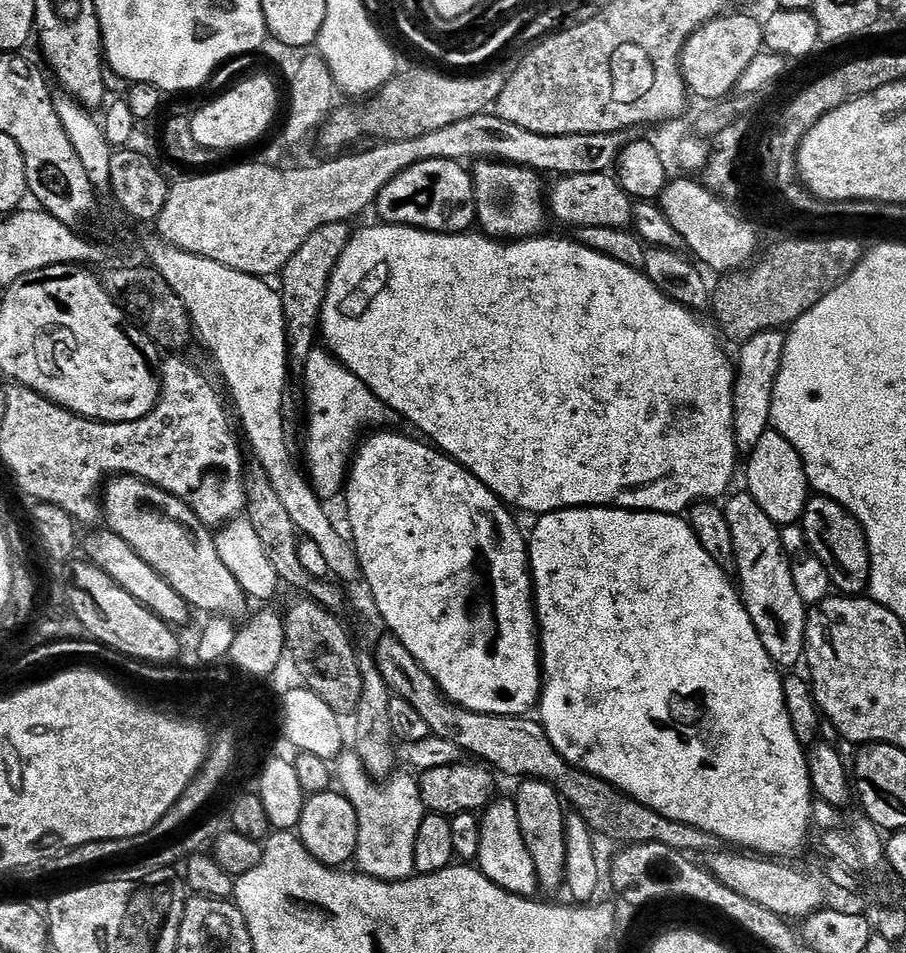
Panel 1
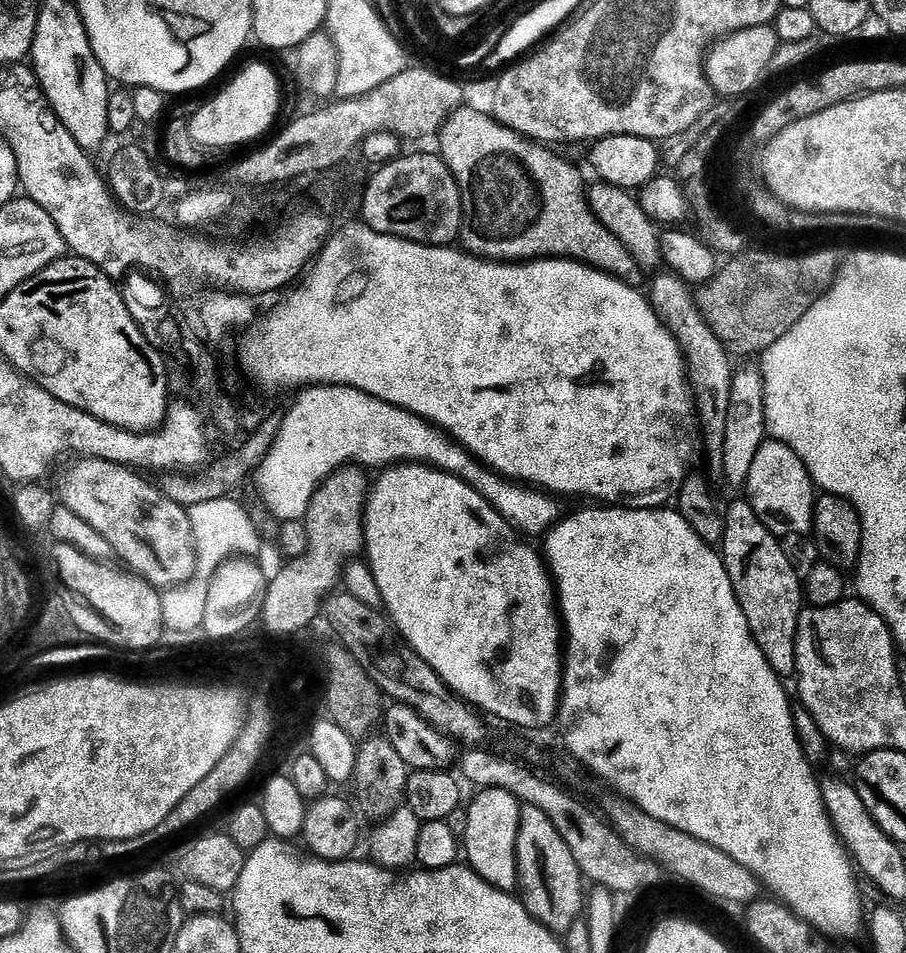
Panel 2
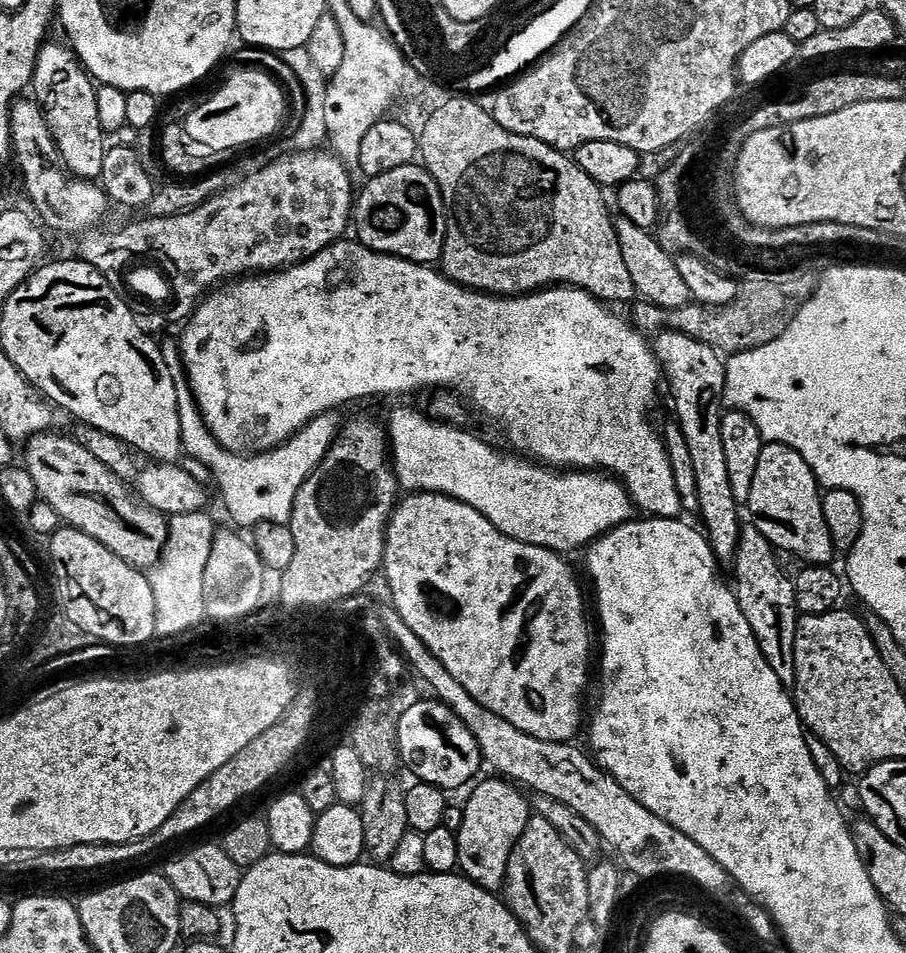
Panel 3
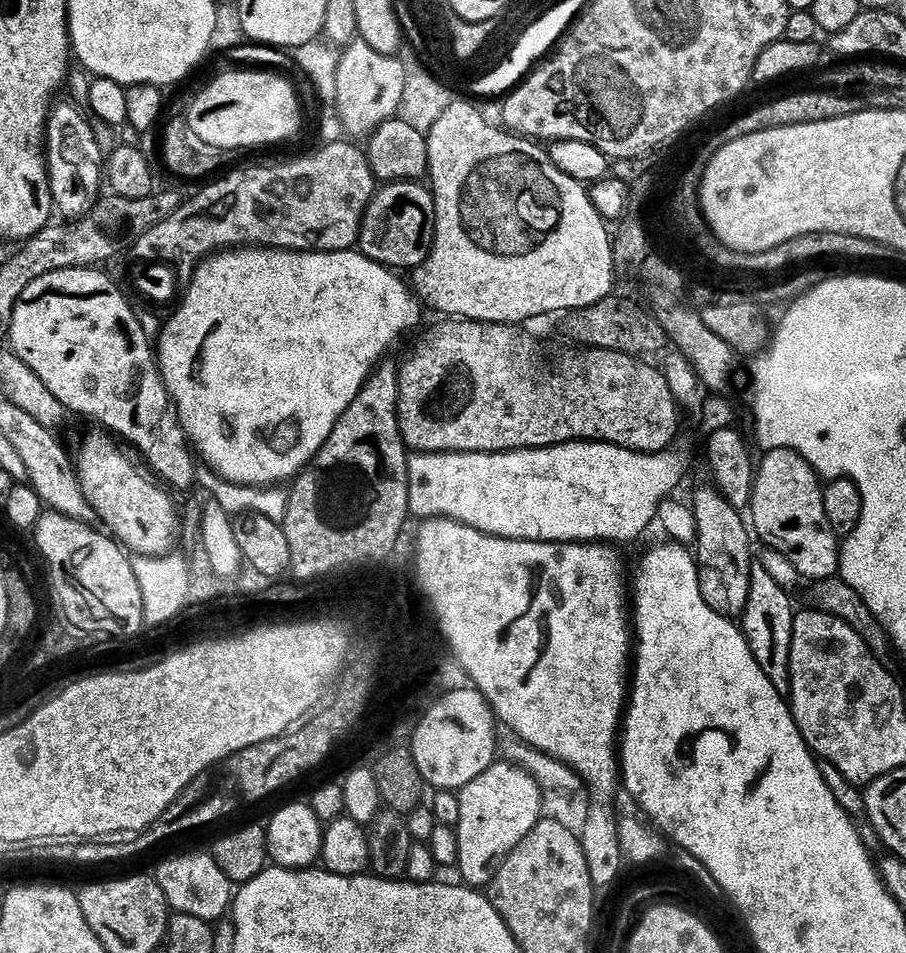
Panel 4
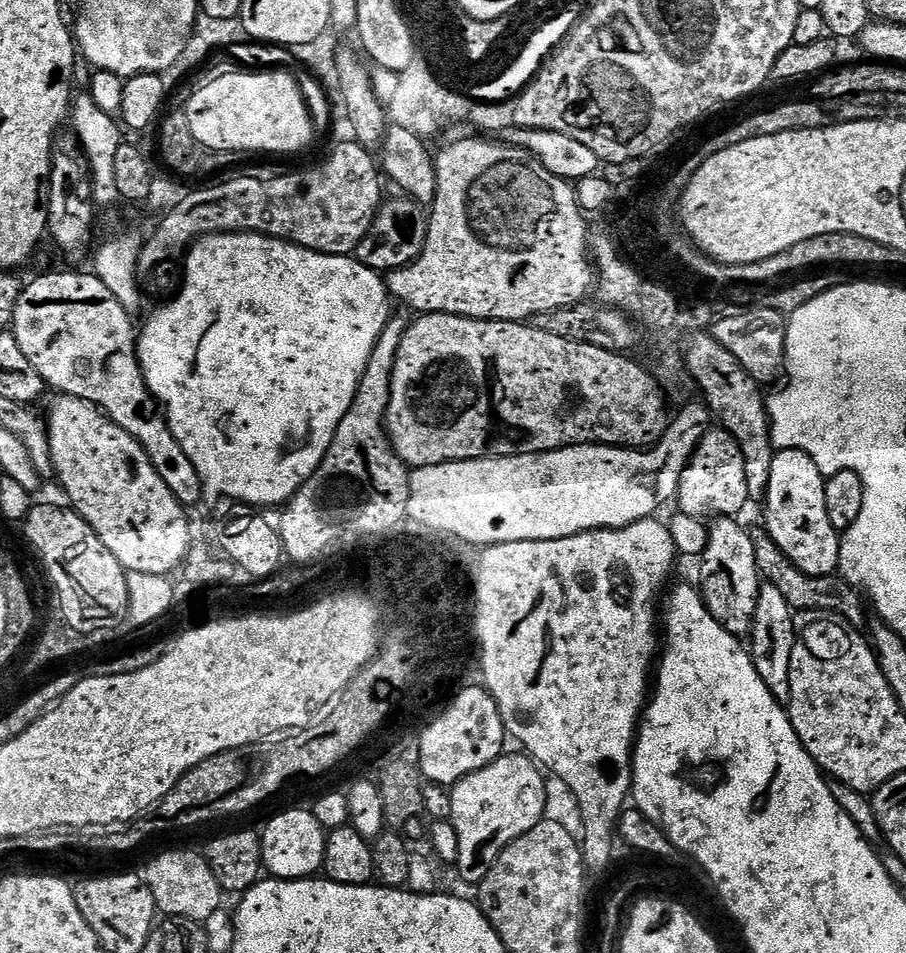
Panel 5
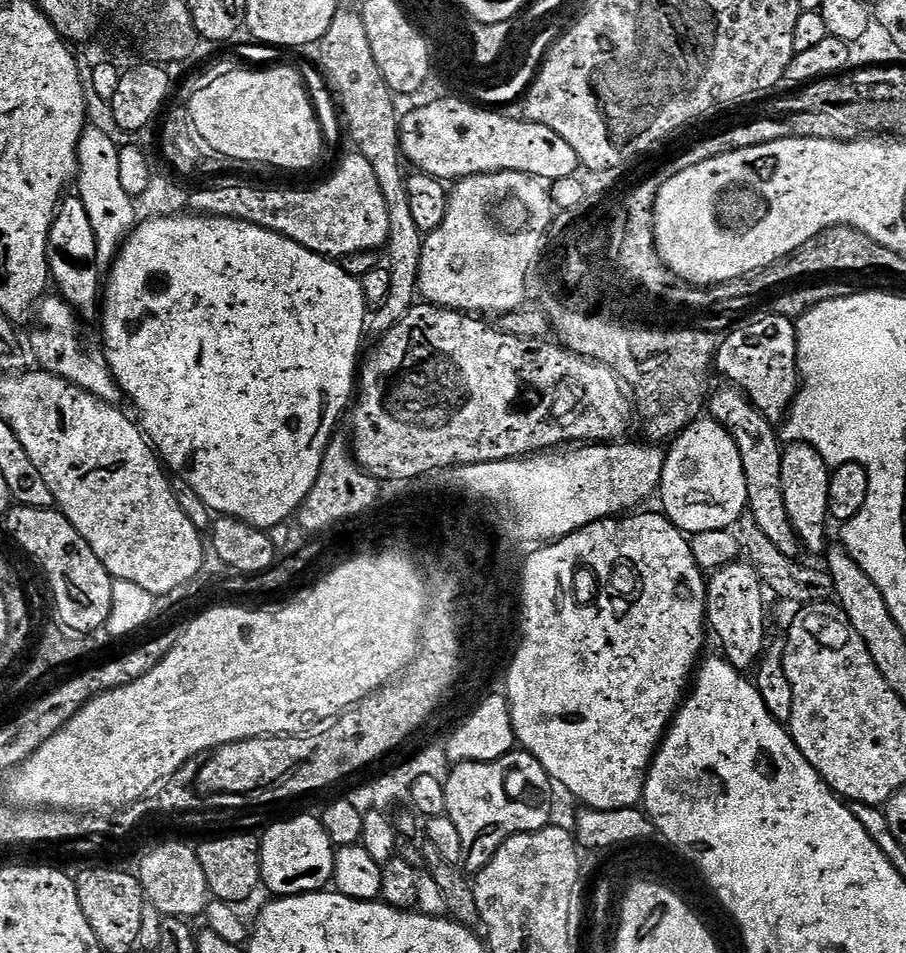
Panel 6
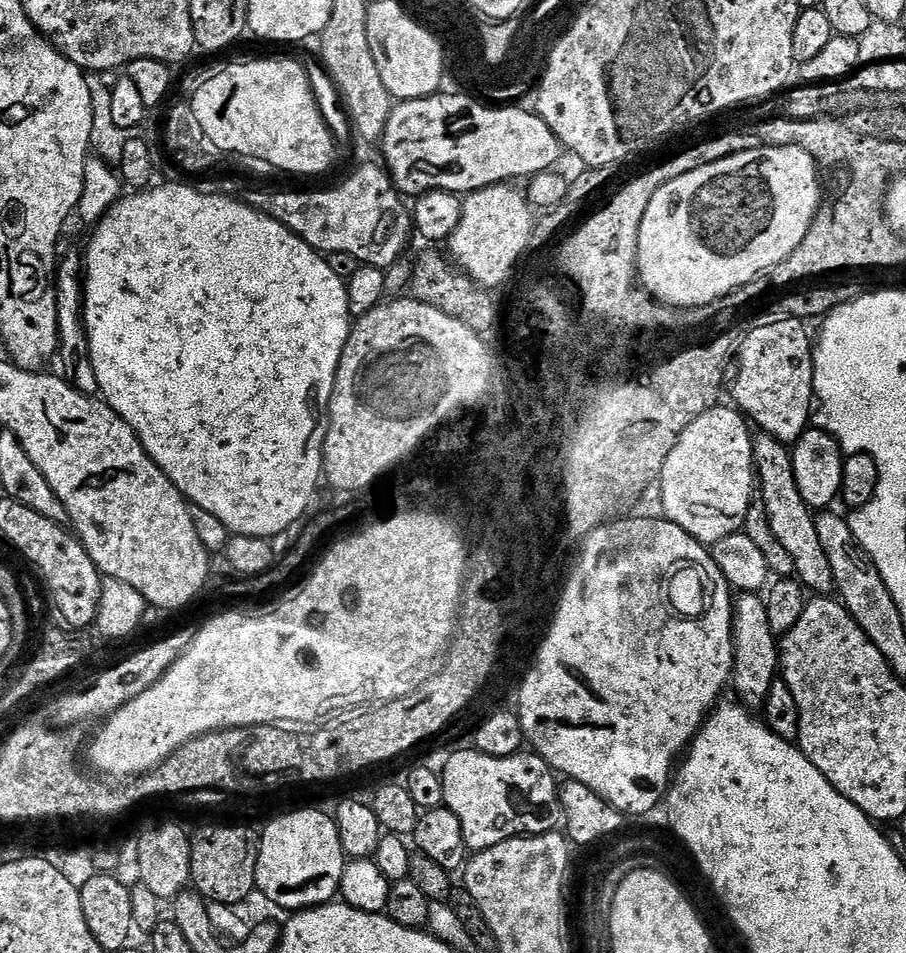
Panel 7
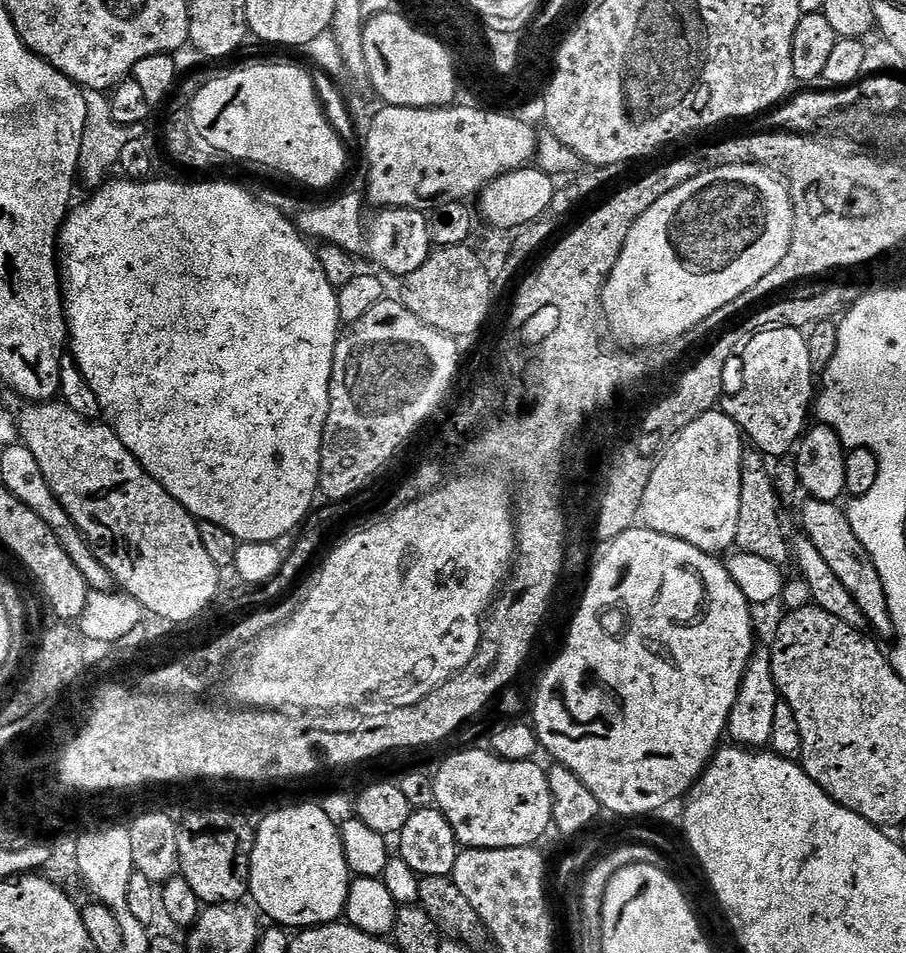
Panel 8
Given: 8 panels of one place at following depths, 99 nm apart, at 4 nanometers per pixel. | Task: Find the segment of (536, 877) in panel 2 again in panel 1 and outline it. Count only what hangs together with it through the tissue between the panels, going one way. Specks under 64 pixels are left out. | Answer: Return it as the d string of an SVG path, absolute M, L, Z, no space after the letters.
M524 778L519 784L520 789L514 793L514 799L518 810L518 826L522 826L522 842L526 842L526 850L530 850L541 889L545 893L560 892L565 887L566 874L565 801L556 788L545 780Z

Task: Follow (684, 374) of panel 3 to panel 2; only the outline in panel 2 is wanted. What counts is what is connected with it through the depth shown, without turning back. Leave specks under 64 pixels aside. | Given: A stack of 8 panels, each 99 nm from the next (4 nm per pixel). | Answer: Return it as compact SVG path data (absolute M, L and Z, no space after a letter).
M660 270L651 277L652 285L646 295L652 301L652 309L660 321L674 334L678 346L684 351L684 363L688 365L688 379L692 394L696 397L696 415L700 422L702 448L708 451L716 470L724 467L724 443L726 442L726 410L730 410L730 390L734 375L733 357L718 342L714 330L702 318L693 289L680 276Z

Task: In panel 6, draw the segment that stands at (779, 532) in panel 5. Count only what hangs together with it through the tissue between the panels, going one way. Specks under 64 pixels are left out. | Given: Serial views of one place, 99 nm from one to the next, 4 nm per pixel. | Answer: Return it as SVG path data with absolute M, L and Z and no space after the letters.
M789 443L782 458L782 492L786 498L786 512L794 526L801 545L812 552L823 553L824 527L830 524L828 514L828 491L830 490L830 469L828 463L808 444Z

